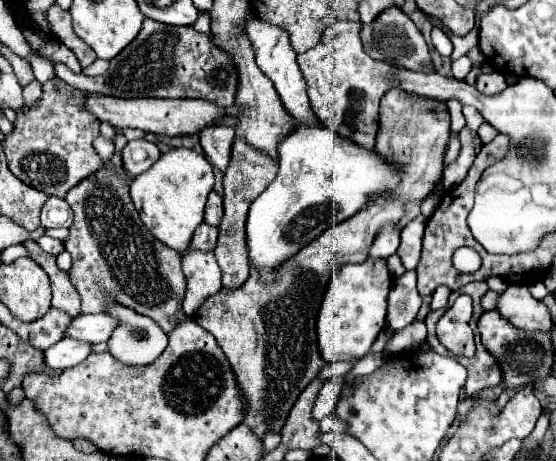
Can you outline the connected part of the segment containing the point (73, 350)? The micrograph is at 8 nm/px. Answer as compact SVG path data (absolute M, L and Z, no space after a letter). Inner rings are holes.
M61 339L59 343L55 343L53 347L49 347L47 351L43 351L45 355L45 365L49 369L69 369L77 363L81 363L83 359L87 359L87 355L91 353L91 345L83 343L83 341L75 341L75 339Z

